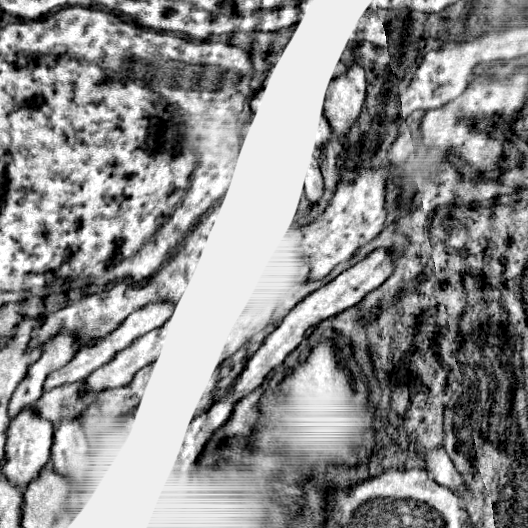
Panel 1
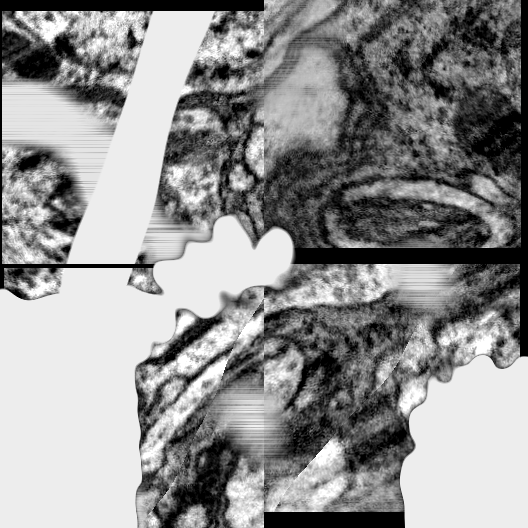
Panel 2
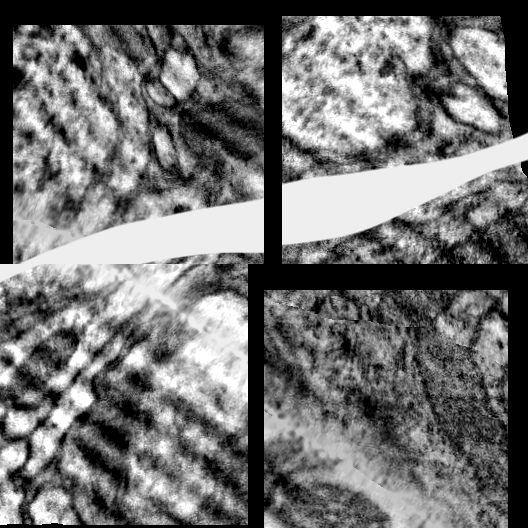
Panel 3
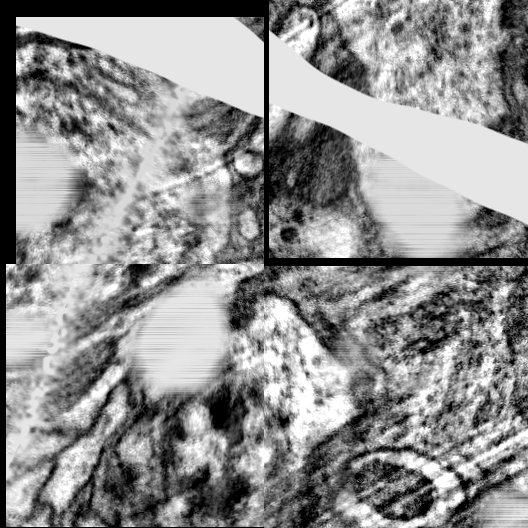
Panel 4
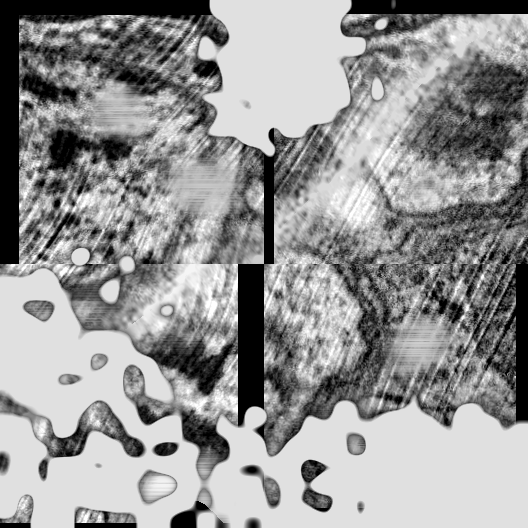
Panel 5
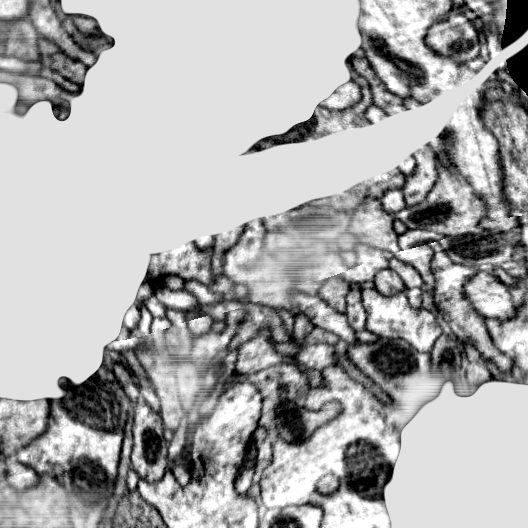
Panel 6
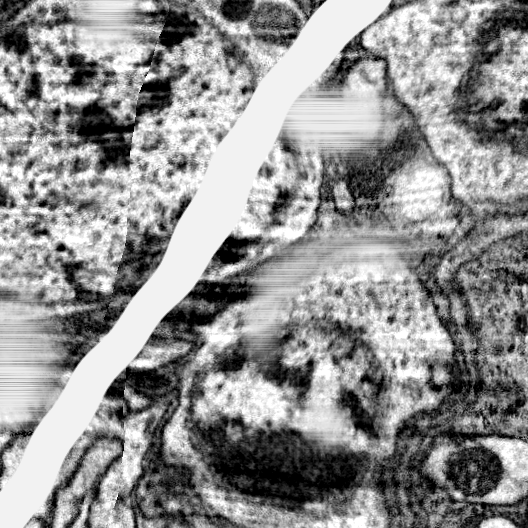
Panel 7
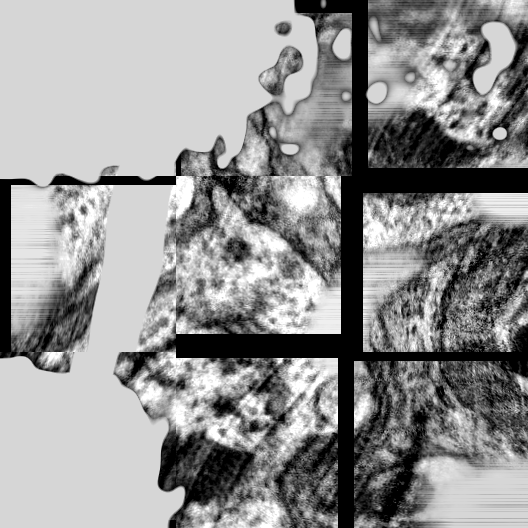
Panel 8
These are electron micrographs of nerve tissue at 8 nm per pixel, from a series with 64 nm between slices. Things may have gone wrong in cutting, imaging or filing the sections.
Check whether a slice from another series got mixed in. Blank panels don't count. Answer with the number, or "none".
6

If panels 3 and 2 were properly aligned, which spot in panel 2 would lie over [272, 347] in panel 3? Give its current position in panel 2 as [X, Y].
[368, 73]

